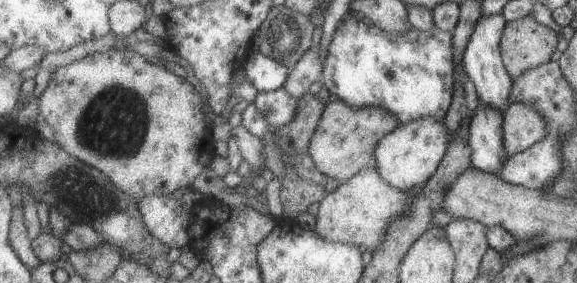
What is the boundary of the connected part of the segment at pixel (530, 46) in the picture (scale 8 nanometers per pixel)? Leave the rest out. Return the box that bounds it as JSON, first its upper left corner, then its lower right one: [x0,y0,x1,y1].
[501,16,558,79]

